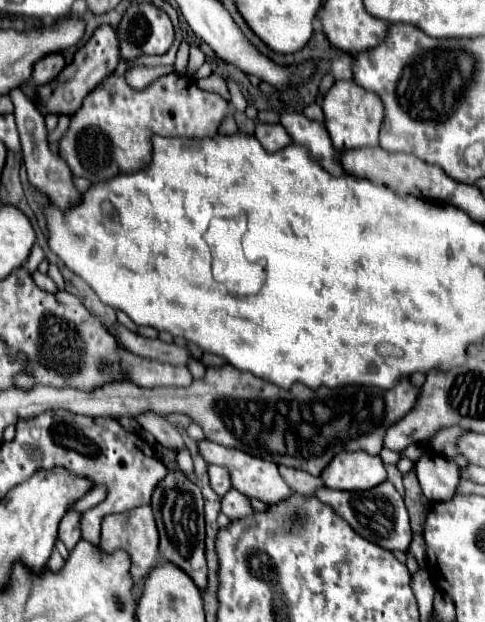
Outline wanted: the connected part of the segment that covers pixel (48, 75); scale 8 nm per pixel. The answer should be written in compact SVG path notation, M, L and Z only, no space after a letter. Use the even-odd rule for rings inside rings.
M50 53L46 57L42 57L40 61L36 61L34 71L32 71L32 79L36 85L44 85L46 81L52 81L58 77L58 73L64 69L66 59L62 53Z

